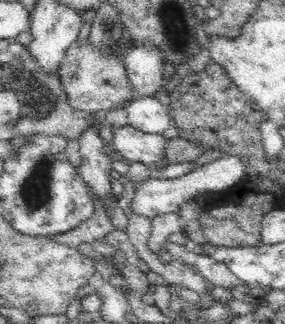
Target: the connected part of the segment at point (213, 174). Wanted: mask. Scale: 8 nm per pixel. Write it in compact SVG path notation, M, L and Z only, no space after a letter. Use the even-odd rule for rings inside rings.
M227 155L210 164L205 164L193 169L189 174L180 178L165 180L154 175L147 181L136 186L135 196L131 202L131 212L144 216L145 218L155 218L165 213L179 213L179 207L190 199L202 198L207 194L218 194L227 192L235 184L241 182L241 178L247 174L243 159L233 155Z

